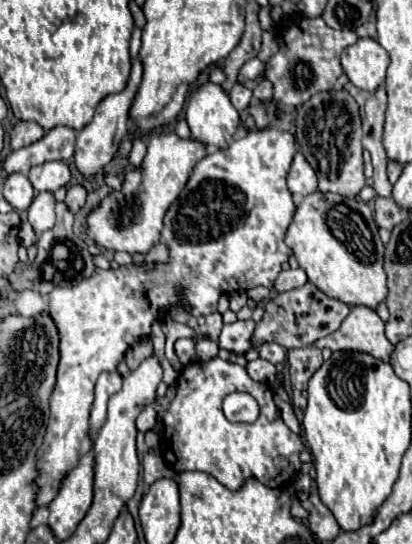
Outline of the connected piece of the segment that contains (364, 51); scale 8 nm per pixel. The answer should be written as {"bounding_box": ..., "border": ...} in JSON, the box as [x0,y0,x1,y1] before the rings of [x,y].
{"bounding_box":[342,38,388,92],"border":[[[360,38],[342,52],[342,68],[346,76],[356,88],[366,92],[374,92],[384,82],[388,64],[388,52],[384,52],[372,38]]]}

